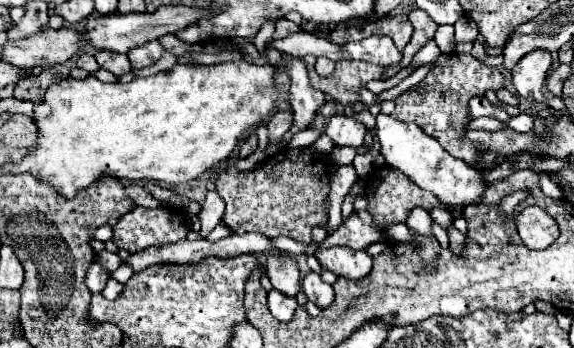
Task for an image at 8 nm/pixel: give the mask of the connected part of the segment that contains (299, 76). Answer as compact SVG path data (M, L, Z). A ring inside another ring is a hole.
M284 55L288 61L286 71L290 73L290 104L294 111L294 131L304 131L312 125L318 109L324 105L324 93L312 89L308 81L306 65L290 55Z

